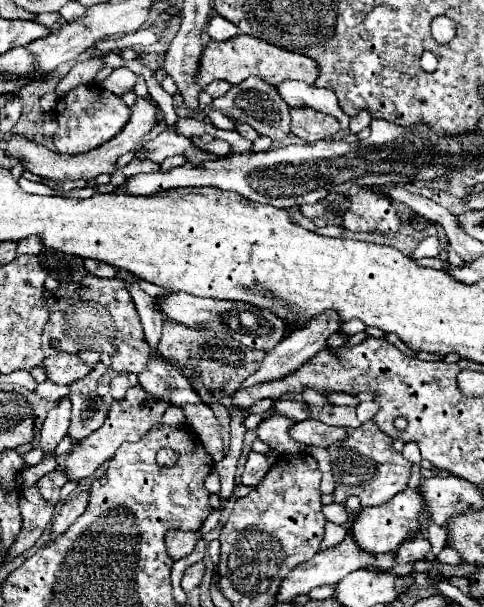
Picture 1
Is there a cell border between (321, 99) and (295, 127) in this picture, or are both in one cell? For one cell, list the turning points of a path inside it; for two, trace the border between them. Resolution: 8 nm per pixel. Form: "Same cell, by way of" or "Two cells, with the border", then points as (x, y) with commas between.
Two cells, with the border (292, 109), (308, 108), (314, 109), (314, 111), (319, 111), (328, 115), (333, 115), (334, 117), (338, 118), (338, 121), (341, 125), (341, 129)

